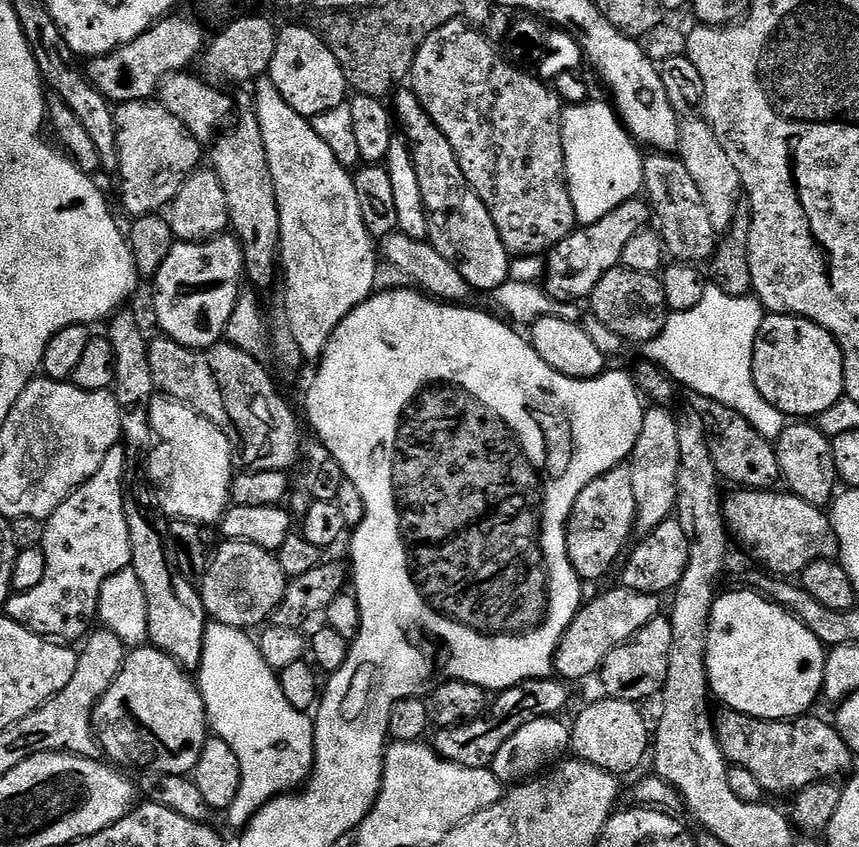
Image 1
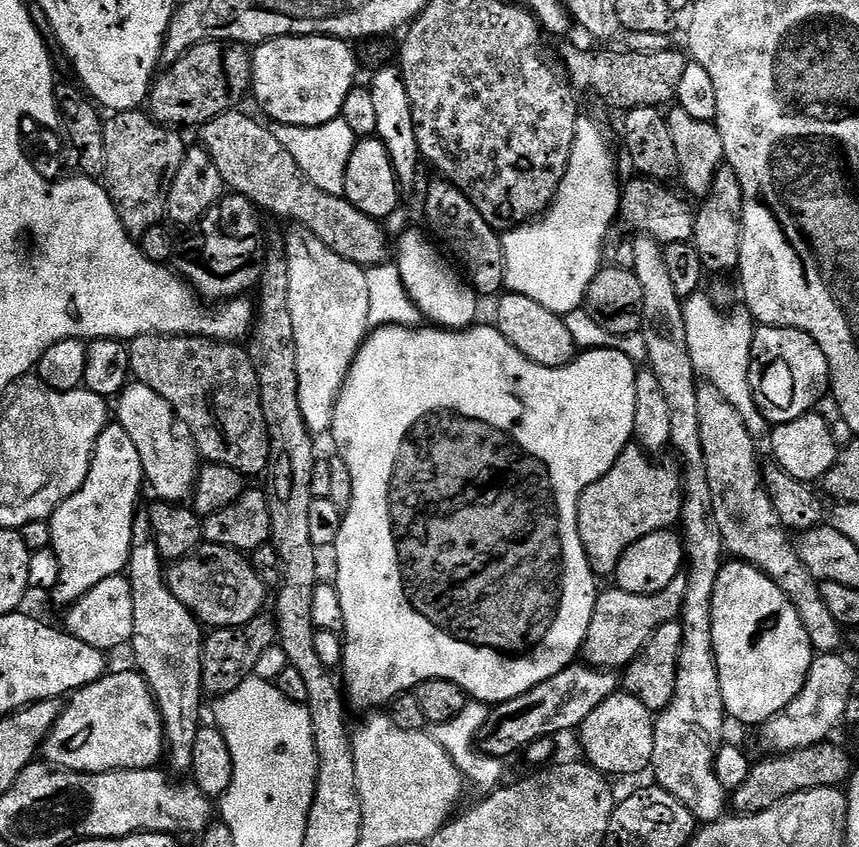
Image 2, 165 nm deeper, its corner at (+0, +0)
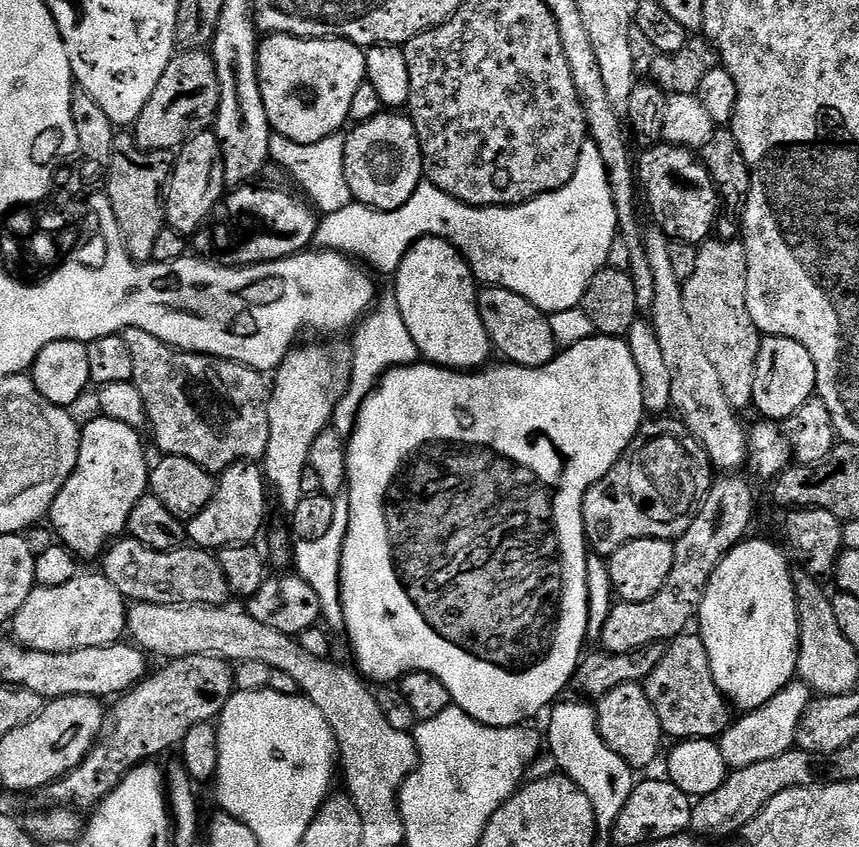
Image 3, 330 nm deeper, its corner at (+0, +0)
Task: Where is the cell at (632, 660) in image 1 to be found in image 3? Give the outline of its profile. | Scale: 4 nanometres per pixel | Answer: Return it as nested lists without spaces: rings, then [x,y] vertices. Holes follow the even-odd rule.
[[[699,635],[675,637],[665,647],[662,662],[654,666],[643,686],[644,693],[650,698],[650,706],[654,706],[654,714],[658,714],[665,737],[676,736],[677,741],[716,738],[730,723],[730,705],[714,682],[710,658]]]

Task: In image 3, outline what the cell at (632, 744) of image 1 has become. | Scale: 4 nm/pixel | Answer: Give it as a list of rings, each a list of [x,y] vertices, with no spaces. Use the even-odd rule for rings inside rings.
[[[643,683],[627,684],[610,690],[599,697],[595,709],[598,730],[606,746],[610,746],[618,758],[625,760],[629,768],[648,768],[655,762],[660,743],[665,743],[666,737],[658,722],[658,714],[654,714],[654,706],[650,706],[650,698],[644,693]]]

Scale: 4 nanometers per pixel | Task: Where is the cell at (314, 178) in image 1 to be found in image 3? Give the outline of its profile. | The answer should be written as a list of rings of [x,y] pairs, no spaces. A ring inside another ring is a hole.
[[[328,338],[325,344],[304,344],[293,347],[288,356],[280,363],[270,384],[268,397],[268,417],[270,418],[270,442],[266,446],[266,454],[262,458],[264,475],[271,491],[280,499],[282,507],[288,514],[295,513],[298,502],[303,498],[302,474],[309,468],[310,446],[314,446],[314,438],[322,434],[324,428],[332,424],[332,415],[338,402],[346,394],[350,386],[352,373],[352,345],[340,338]]]

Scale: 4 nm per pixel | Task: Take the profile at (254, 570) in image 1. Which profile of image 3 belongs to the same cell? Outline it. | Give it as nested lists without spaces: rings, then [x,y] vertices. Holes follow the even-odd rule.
[[[120,538],[107,549],[103,560],[103,575],[107,576],[110,582],[114,582],[114,586],[118,586],[118,590],[128,602],[227,604],[234,596],[219,559],[207,548],[185,546],[173,552],[159,552],[142,546],[142,542],[137,540]]]

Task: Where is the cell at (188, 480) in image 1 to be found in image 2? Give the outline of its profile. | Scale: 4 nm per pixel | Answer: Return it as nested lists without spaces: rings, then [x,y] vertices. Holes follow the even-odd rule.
[[[129,382],[118,397],[114,416],[120,425],[134,438],[134,446],[138,446],[138,458],[142,458],[142,470],[147,487],[157,492],[164,502],[184,502],[192,495],[196,487],[196,477],[202,467],[201,457],[191,439],[176,433],[178,421],[175,412],[150,386],[139,382]]]

